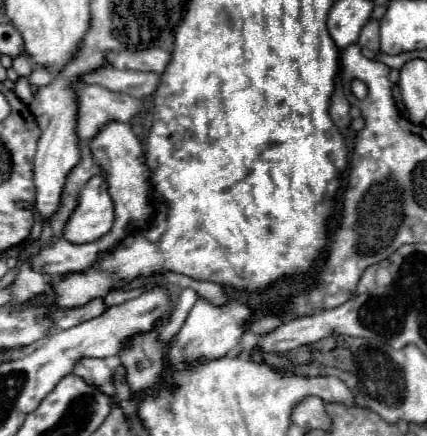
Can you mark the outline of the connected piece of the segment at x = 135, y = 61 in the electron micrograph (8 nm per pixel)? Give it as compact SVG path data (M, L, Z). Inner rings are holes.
M161 47L141 49L141 51L107 51L105 59L111 67L133 69L133 71L153 71L163 73L171 55Z

